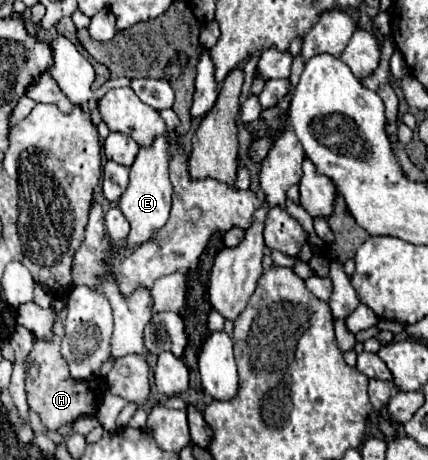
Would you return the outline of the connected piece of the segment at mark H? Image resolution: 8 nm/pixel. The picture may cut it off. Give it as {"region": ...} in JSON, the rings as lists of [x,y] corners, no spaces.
{"region":[[[56,318],[54,328],[52,328],[52,338],[50,340],[36,340],[32,352],[28,354],[28,364],[38,366],[38,376],[26,380],[26,396],[28,396],[28,406],[36,410],[42,418],[42,422],[50,430],[58,430],[66,422],[74,422],[80,416],[94,416],[102,398],[102,392],[106,390],[106,382],[102,376],[94,376],[90,380],[76,380],[70,374],[68,362],[62,358],[60,352],[60,342],[64,338],[64,324],[60,318]]]}

